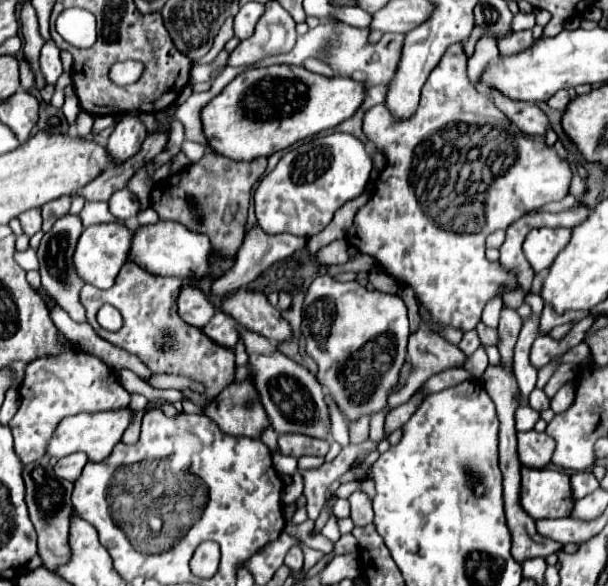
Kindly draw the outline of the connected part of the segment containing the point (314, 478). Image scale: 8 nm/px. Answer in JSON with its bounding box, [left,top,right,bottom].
[298,442,376,520]

